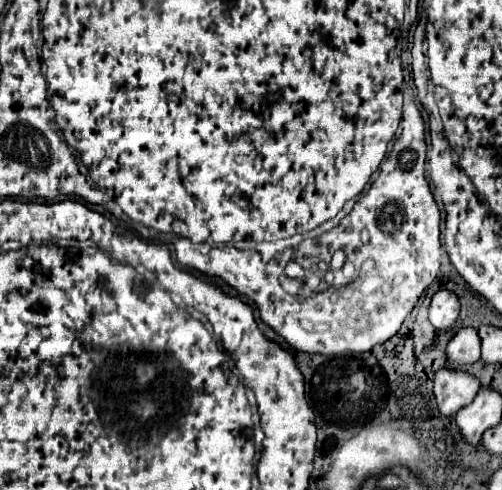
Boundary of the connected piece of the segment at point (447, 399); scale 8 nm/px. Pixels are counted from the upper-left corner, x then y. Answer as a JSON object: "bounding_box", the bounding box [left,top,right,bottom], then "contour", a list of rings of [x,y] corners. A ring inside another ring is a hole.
{"bounding_box":[434,367,480,415],"contour":[[[442,367],[434,377],[434,395],[442,415],[456,415],[458,409],[472,403],[480,389],[480,381],[460,369]]]}

